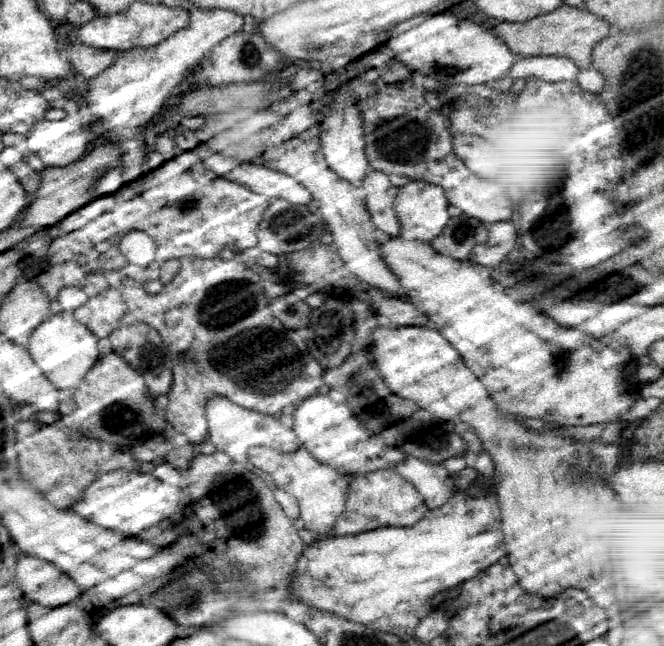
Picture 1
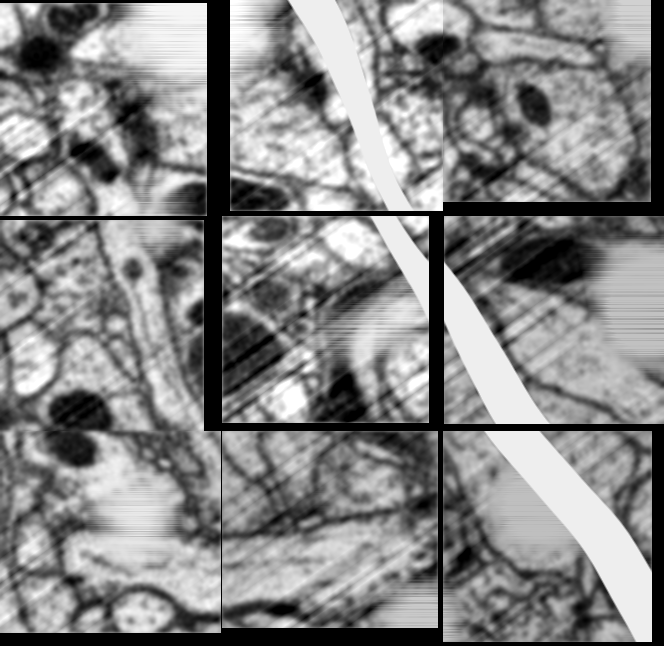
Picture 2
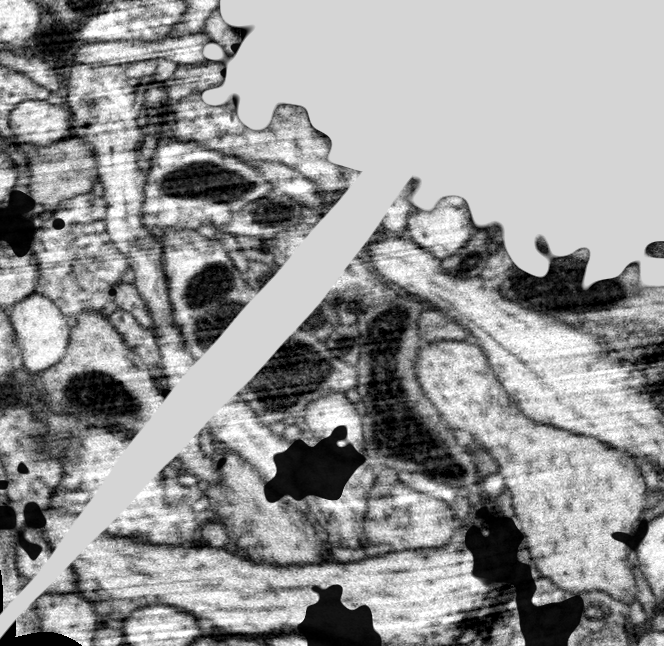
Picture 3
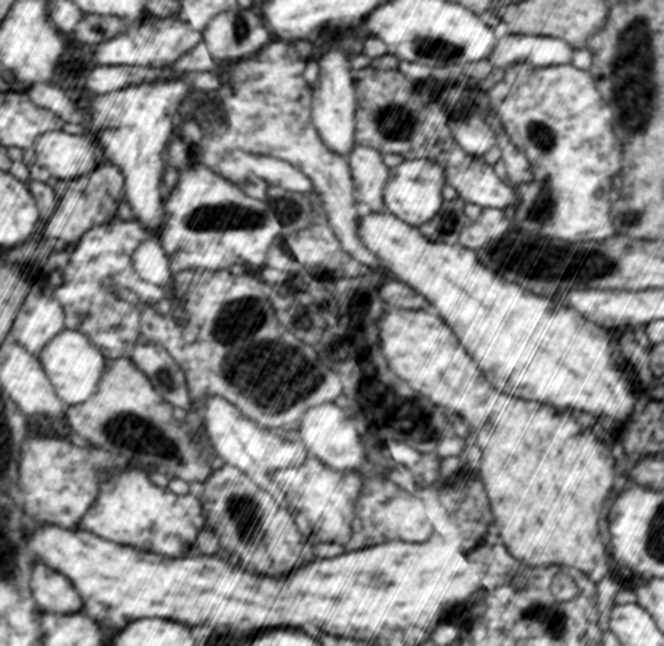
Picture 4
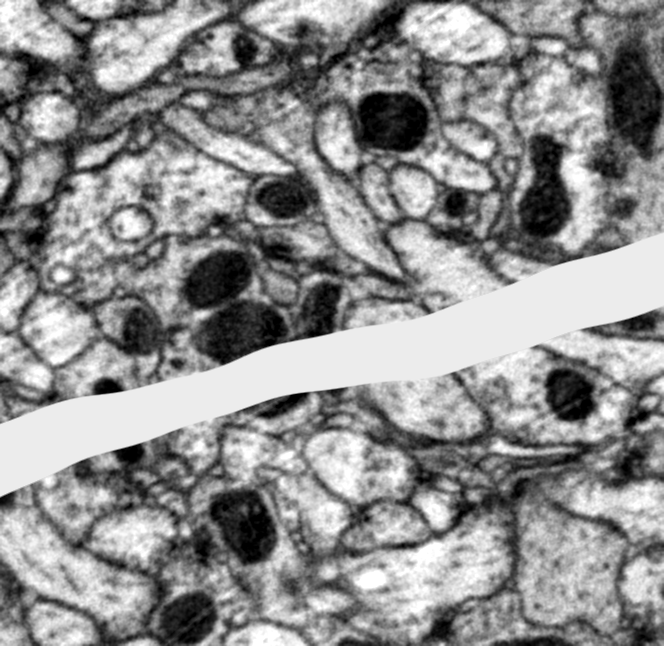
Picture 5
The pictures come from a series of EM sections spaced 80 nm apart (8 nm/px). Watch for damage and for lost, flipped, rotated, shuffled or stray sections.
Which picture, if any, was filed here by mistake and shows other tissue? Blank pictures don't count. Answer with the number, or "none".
none

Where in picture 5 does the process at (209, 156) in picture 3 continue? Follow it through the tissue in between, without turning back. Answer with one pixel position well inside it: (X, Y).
(186, 192)

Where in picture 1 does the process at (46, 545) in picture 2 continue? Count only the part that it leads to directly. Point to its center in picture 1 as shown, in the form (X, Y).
(41, 583)

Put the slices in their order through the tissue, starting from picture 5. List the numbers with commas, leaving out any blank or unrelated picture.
5, 1, 4, 3, 2

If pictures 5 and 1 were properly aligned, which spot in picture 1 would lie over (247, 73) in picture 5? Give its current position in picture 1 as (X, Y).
(253, 91)

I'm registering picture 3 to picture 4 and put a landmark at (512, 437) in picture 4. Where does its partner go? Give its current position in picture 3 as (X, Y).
(542, 471)

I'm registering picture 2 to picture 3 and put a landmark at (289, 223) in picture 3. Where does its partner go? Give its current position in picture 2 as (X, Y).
(286, 237)

